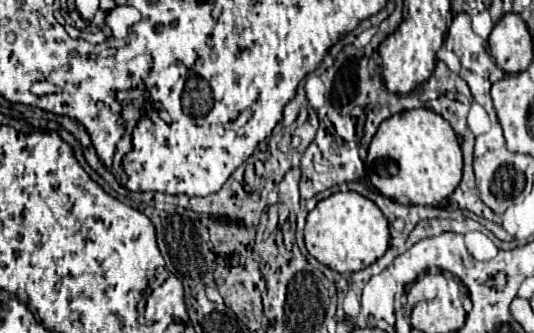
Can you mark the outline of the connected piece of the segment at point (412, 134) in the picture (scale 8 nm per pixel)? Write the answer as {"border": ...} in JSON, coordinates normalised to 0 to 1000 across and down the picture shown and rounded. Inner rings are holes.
{"border":[[[800,324],[758,330],[721,360],[687,456],[687,529],[725,595],[755,619],[822,619],[863,547],[867,474],[845,372]]]}

